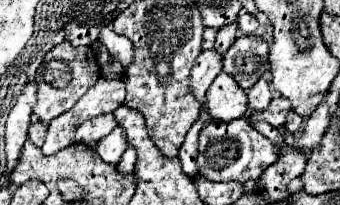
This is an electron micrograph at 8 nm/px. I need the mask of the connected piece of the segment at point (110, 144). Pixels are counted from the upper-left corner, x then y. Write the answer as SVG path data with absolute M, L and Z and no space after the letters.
M118 126L104 138L98 142L96 146L96 152L98 156L108 162L108 164L118 164L120 162L120 156L124 154L126 150L126 138L124 138L124 130L120 130Z

